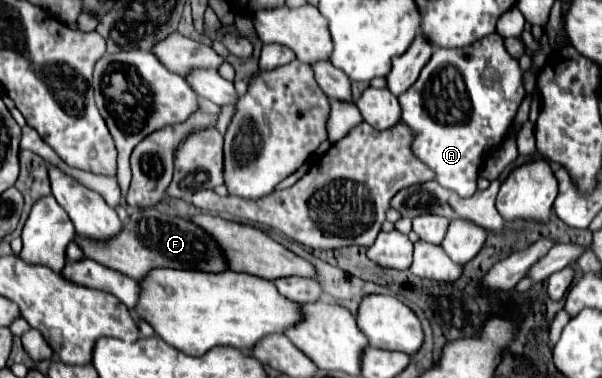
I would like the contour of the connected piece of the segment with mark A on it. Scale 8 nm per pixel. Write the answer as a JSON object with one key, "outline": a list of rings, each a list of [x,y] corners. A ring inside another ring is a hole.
{"outline":[[[493,33],[463,49],[435,49],[429,63],[421,69],[419,79],[399,97],[399,105],[401,121],[405,121],[405,125],[413,131],[413,155],[417,155],[417,159],[421,159],[421,163],[435,173],[435,181],[441,187],[468,198],[475,195],[479,169],[507,135],[507,129],[523,99],[523,71],[519,69],[517,59],[505,51],[503,37]]]}

